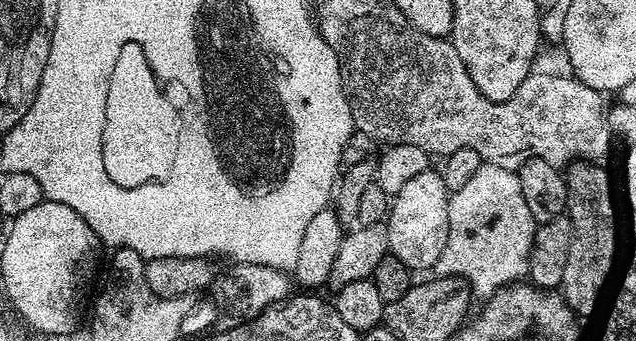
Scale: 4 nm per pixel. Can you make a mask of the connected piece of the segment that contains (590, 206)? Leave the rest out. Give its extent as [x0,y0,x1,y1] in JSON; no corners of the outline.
[560,161,618,316]

